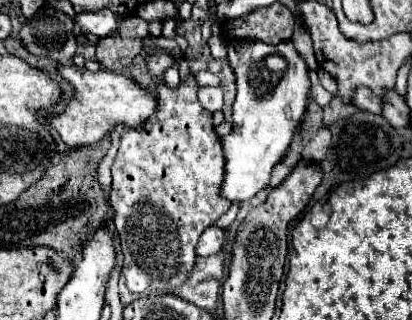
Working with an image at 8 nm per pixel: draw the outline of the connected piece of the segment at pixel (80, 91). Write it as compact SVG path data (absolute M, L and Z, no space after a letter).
M61 65L61 75L75 87L75 97L69 101L65 113L49 117L49 125L61 135L69 147L91 147L109 135L119 123L127 129L139 129L157 111L157 97L149 89L135 83L131 77L115 71L89 71L77 65Z

